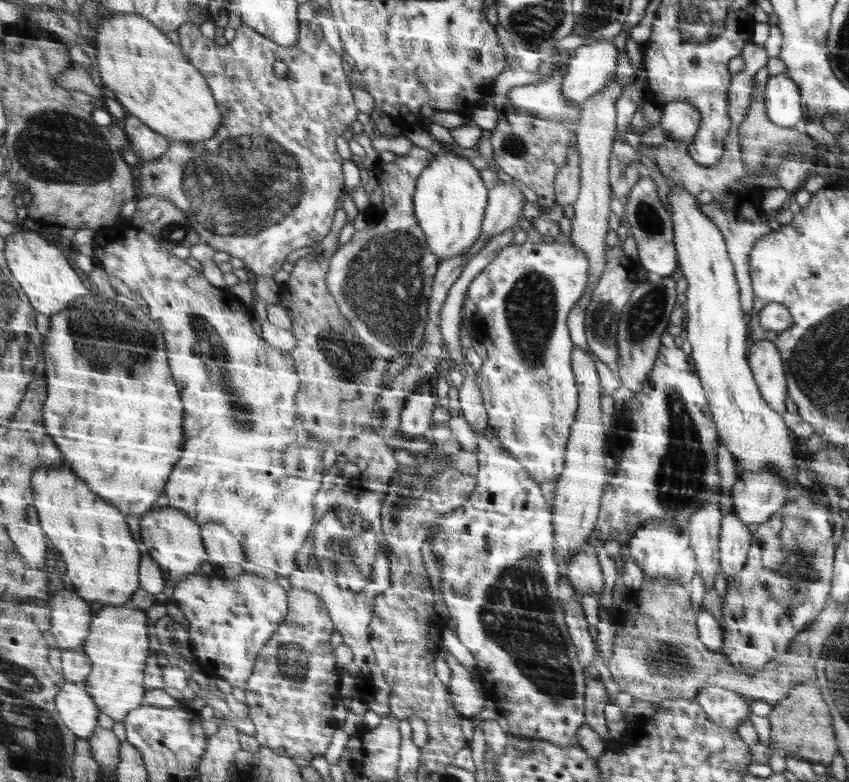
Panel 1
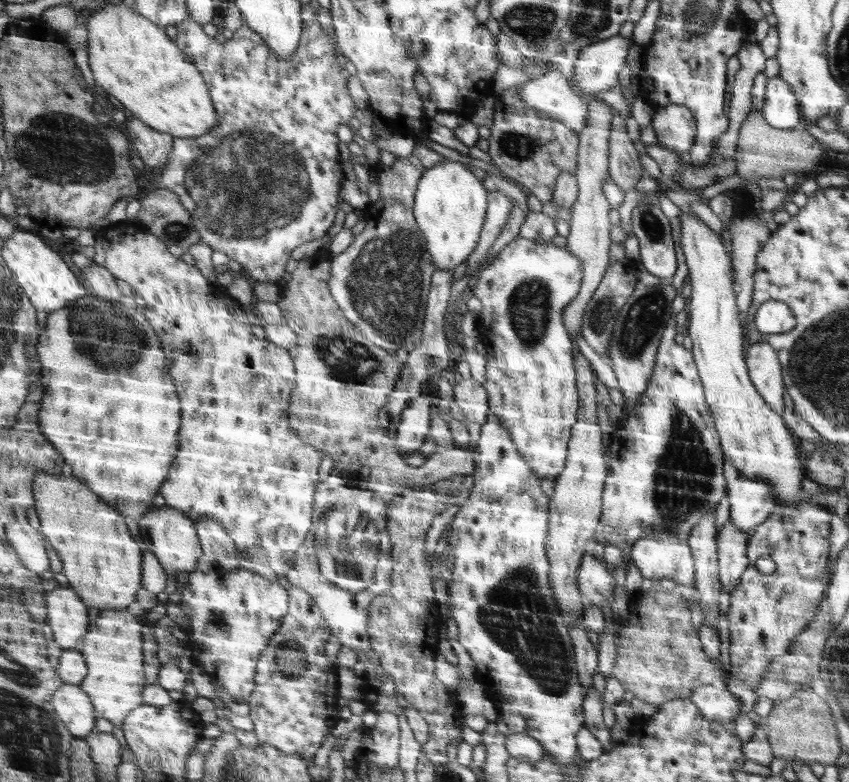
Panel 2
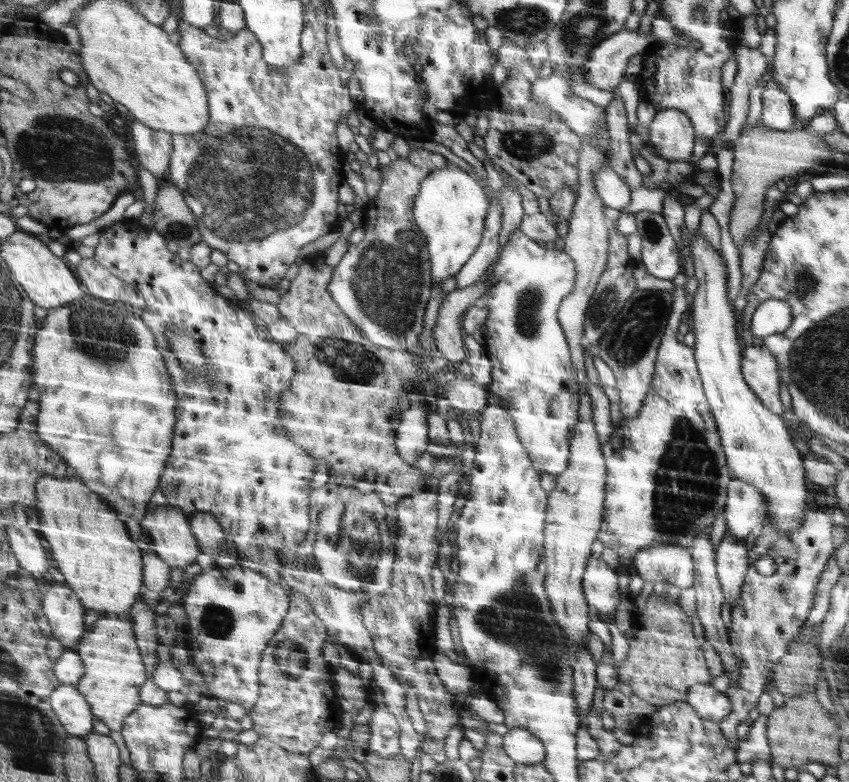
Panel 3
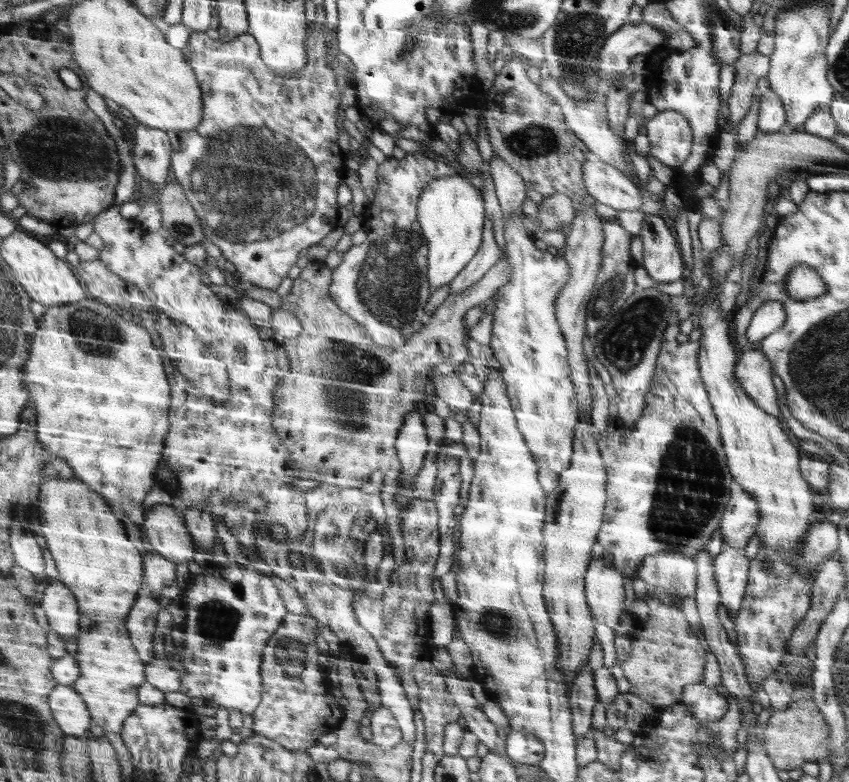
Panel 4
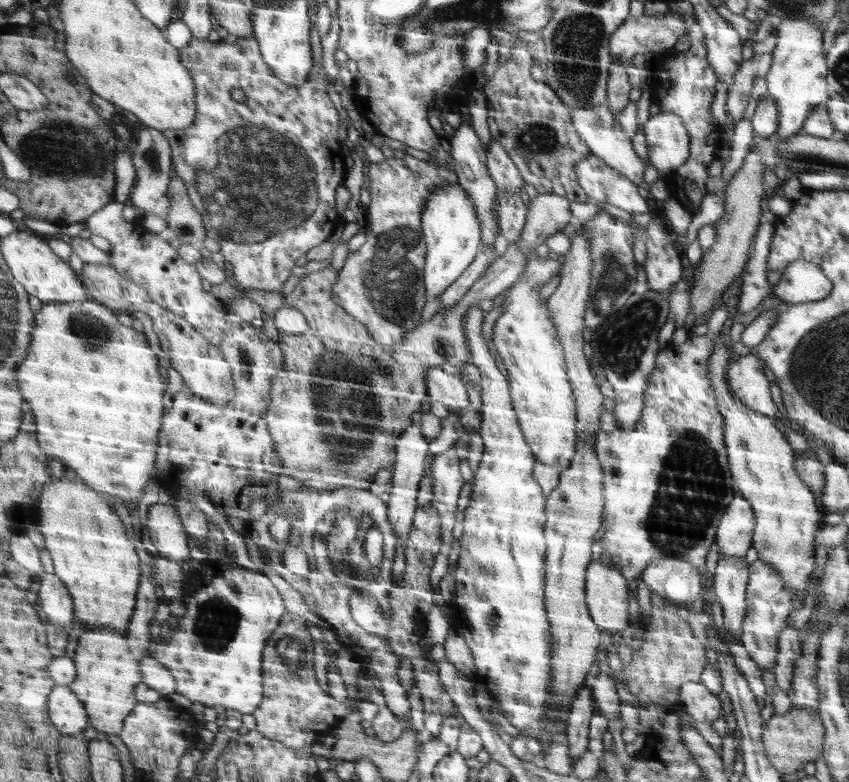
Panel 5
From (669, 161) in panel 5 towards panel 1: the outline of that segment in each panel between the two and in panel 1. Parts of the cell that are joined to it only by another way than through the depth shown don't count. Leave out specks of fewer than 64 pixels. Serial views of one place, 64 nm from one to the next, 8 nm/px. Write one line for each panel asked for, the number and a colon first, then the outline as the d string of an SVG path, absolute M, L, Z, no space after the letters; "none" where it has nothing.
1: M671 102L671 104L663 106L663 116L661 116L659 126L663 128L663 132L669 140L677 140L683 146L691 146L703 118L705 116L701 116L701 112L697 112L697 108L693 104Z
2: M667 106L653 116L649 126L653 128L659 146L689 156L689 148L697 138L697 116L693 116L693 112L683 106Z
3: M661 110L649 124L649 144L667 162L689 160L697 142L695 128L681 110Z
4: M657 112L645 124L645 132L651 156L665 166L681 166L693 152L693 130L677 112Z

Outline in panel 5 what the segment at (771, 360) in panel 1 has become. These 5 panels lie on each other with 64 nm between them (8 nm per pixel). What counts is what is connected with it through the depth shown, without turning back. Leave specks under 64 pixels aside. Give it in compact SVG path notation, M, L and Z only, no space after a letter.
M755 354L741 356L733 366L729 366L729 384L733 394L749 408L765 416L775 416L775 404L771 400L763 368L763 362Z

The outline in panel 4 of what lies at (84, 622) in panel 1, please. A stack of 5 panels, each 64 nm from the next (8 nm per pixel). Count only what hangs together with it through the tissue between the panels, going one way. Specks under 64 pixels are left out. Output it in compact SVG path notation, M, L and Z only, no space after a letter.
M49 580L49 588L43 592L41 608L49 616L53 630L59 632L65 642L81 636L81 602L63 582Z

